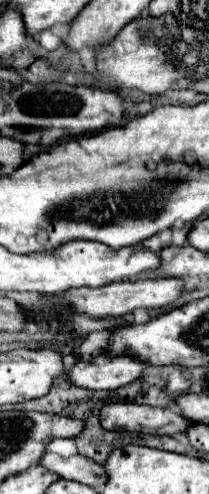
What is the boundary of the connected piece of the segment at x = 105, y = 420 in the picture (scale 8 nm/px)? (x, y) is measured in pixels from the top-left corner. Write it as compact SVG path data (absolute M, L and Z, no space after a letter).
M110 402L100 410L100 424L106 430L176 436L182 434L190 422L168 408L140 406L132 402Z

